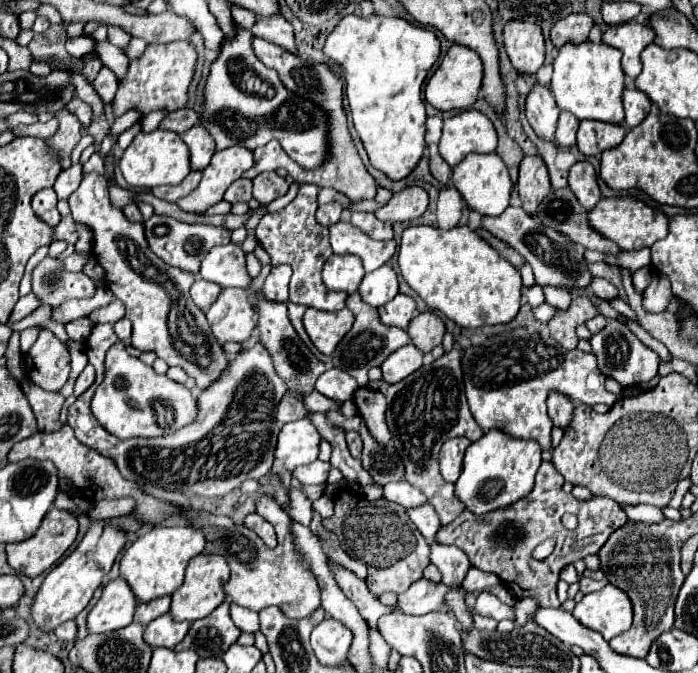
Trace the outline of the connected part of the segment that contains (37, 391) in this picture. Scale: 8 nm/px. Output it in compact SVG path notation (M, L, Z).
M28 378L21 383L21 389L35 412L39 430L41 432L57 432L61 428L59 410L65 402L65 396L59 392L45 391Z

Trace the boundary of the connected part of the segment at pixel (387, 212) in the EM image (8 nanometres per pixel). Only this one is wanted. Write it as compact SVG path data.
M409 186L391 196L391 200L375 212L375 216L383 222L405 222L419 218L429 204L429 196L419 186Z

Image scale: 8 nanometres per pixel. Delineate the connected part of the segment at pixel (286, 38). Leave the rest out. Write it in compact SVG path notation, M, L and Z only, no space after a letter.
M255 14L255 24L251 28L251 34L257 36L257 38L275 42L281 48L297 54L297 46L295 46L295 38L293 38L293 28L291 28L291 24L281 14L273 14L273 16Z

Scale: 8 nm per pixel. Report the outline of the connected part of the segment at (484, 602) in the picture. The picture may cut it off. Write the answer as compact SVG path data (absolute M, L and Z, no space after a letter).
M481 592L479 594L479 598L475 602L475 612L481 614L481 616L495 618L495 620L503 620L503 618L513 620L513 608L503 604L497 596L493 596L489 592Z

